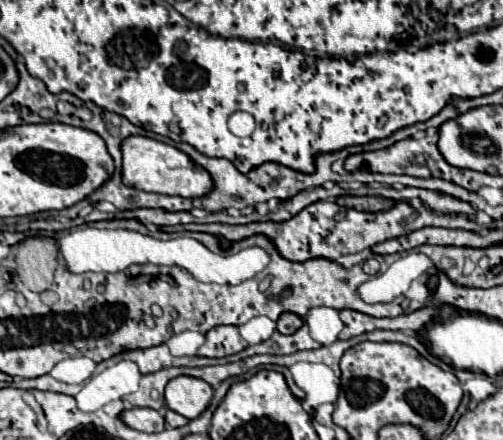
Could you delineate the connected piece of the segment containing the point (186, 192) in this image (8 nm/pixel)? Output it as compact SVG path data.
M133 136L125 138L121 150L123 150L123 182L129 188L183 198L201 198L213 190L211 174L203 166L197 166L187 154L165 142L151 140L145 136Z

